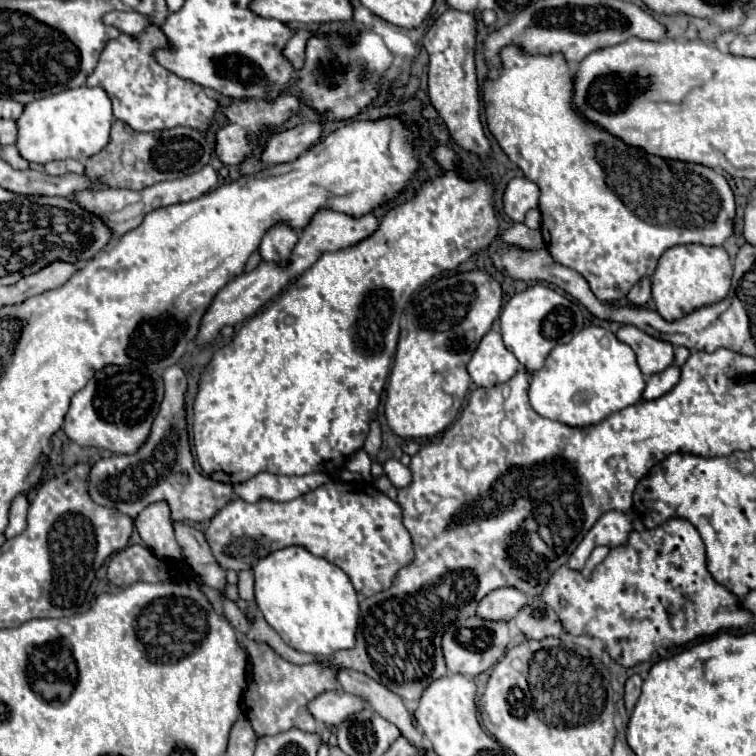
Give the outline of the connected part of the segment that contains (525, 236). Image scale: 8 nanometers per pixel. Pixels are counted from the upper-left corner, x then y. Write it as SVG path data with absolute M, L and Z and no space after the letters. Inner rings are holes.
M513 224L511 228L507 228L501 234L501 240L503 240L503 244L517 246L521 250L541 250L545 246L543 238L541 238L541 232L531 230L525 224Z

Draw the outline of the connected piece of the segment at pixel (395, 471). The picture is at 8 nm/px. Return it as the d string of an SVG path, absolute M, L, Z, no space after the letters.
M397 460L385 462L385 476L393 482L395 488L405 488L411 484L411 472L407 466L403 466Z

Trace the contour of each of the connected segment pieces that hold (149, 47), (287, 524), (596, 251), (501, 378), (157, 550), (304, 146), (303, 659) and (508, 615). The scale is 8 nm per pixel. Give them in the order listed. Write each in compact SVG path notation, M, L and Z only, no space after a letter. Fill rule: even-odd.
M149 24L141 34L121 34L109 40L99 56L97 68L87 78L87 86L99 86L107 92L113 102L113 116L129 124L135 132L157 132L171 130L175 126L195 128L205 134L219 112L219 102L209 98L199 84L179 78L155 60L155 52L169 48L169 40L157 24Z
M331 480L329 488L319 486L317 490L299 496L289 502L275 502L269 498L261 498L253 504L235 498L213 516L205 530L205 540L215 556L215 560L221 564L221 568L229 570L251 570L257 560L267 556L273 550L285 548L285 546L303 546L311 554L329 560L331 564L339 566L351 580L353 588L363 596L373 596L385 588L391 586L391 580L395 578L397 570L407 566L413 560L413 548L411 548L411 536L405 530L401 522L401 508L397 502L389 500L385 494L381 494L373 484L369 482L343 482L343 480Z
M507 46L501 52L501 60L503 60L503 68L499 72L497 80L487 80L483 86L485 92L485 114L487 114L487 122L489 128L493 132L493 136L497 138L497 142L501 144L501 148L505 150L505 154L509 156L511 162L515 162L527 180L533 180L539 190L539 210L541 210L541 226L547 232L545 244L549 254L563 266L577 270L591 286L591 292L601 300L601 302L615 302L621 296L625 298L629 288L633 288L633 284L637 284L637 280L645 278L645 276L653 276L655 266L661 258L661 254L677 244L703 244L703 246L721 246L733 232L733 220L735 220L735 200L733 200L733 192L727 184L727 180L717 174L715 170L701 166L701 164L689 164L689 162L677 162L677 160L663 160L657 156L651 156L639 148L631 148L627 144L623 144L619 138L607 134L605 130L597 128L595 124L587 122L579 112L573 110L571 106L571 96L573 96L573 76L571 76L571 68L567 66L567 62L563 60L561 54L553 54L553 56L525 56L521 54L519 48L515 46Z
M493 330L481 338L471 362L467 364L471 380L483 388L507 382L517 370L519 360L505 348L501 334Z
M165 500L149 504L149 508L145 508L135 518L135 526L139 530L139 536L143 538L143 544L151 548L155 556L183 560L181 548L175 540L173 524L169 520L169 504L165 504Z
M305 122L283 132L271 132L265 136L261 162L265 166L293 162L321 138L321 126L317 122Z
M257 612L255 614L255 620L253 620L253 626L251 630L247 632L247 638L251 640L257 640L257 642L267 642L279 656L283 656L285 660L293 662L293 664L307 664L307 662L313 662L317 658L313 658L313 654L303 654L303 652L297 652L293 650L291 646L287 646L279 634L265 622L265 618Z
M499 588L499 590L493 590L491 594L487 594L479 602L477 616L481 616L483 620L511 622L517 616L517 612L527 604L529 604L529 600L523 592L519 592L515 588Z

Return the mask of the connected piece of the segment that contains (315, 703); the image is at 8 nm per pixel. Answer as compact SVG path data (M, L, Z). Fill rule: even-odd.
M331 690L313 698L307 704L307 708L315 720L331 728L331 726L339 726L353 712L359 712L361 708L365 708L365 702L343 690Z

